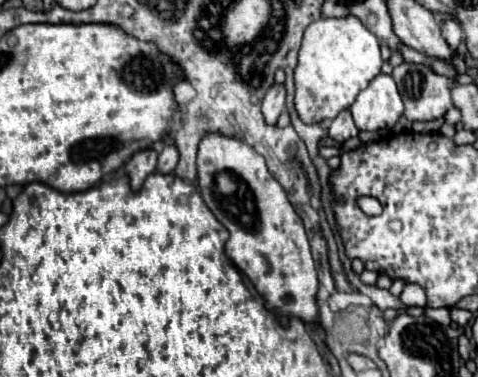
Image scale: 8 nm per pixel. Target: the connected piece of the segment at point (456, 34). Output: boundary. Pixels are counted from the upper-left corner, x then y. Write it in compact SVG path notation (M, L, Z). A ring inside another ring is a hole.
M447 21L447 23L441 23L441 35L443 35L443 39L447 41L447 45L449 45L449 49L451 51L457 51L457 47L459 47L459 43L461 43L461 25L457 23L457 21Z

